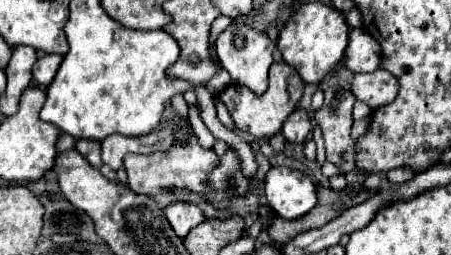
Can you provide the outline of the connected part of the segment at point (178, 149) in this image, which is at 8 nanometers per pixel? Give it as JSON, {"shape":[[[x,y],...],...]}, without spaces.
{"shape":[[[193,133],[191,137],[187,137],[187,141],[183,141],[183,145],[171,145],[171,149],[167,149],[167,153],[151,153],[151,155],[127,155],[125,157],[125,171],[129,177],[129,187],[135,193],[141,195],[157,195],[157,193],[165,193],[173,187],[189,187],[195,193],[203,193],[207,195],[207,199],[223,209],[227,207],[227,201],[231,197],[231,189],[227,193],[213,193],[205,187],[205,177],[209,175],[209,171],[217,165],[219,157],[213,149],[203,149],[197,141],[197,135]]]}

